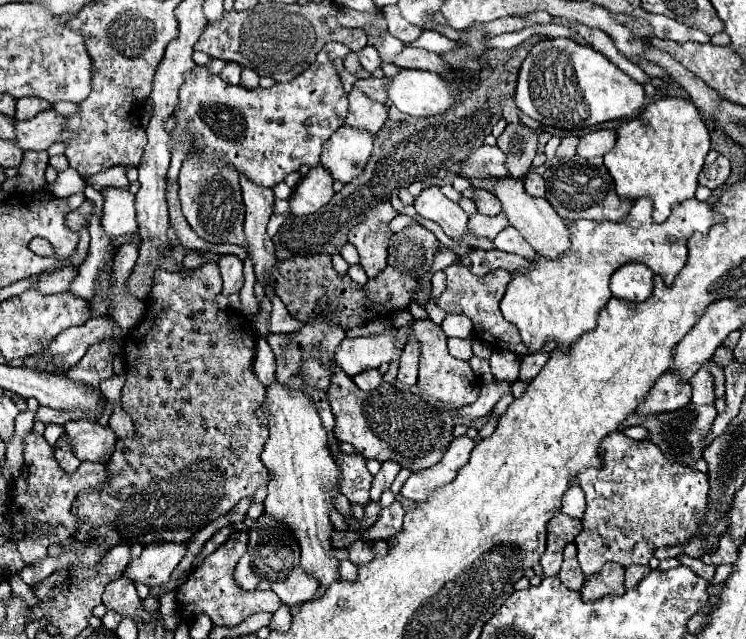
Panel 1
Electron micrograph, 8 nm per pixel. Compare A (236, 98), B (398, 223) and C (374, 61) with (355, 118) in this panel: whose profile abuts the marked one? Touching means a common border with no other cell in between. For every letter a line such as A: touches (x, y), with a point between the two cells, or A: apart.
A: touches (348, 110)
B: apart
C: apart

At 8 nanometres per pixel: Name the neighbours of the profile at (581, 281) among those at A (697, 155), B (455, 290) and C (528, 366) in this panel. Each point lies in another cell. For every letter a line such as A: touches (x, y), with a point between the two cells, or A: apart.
A: touches (652, 207)
B: touches (510, 321)
C: touches (544, 345)

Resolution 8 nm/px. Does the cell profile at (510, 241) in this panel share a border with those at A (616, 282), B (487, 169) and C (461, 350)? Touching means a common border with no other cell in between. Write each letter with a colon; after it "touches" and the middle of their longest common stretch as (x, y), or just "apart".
A: apart
B: apart
C: apart

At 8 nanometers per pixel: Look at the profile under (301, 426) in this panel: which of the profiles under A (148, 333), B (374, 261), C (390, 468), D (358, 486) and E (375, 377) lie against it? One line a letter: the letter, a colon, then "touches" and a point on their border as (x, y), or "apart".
A: touches (261, 454)
B: apart
C: apart
D: touches (340, 476)
E: apart

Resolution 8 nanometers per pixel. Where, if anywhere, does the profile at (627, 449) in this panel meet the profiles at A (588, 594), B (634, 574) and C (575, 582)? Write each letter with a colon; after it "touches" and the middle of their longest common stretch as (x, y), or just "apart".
A: touches (603, 565)
B: touches (636, 563)
C: touches (578, 561)

